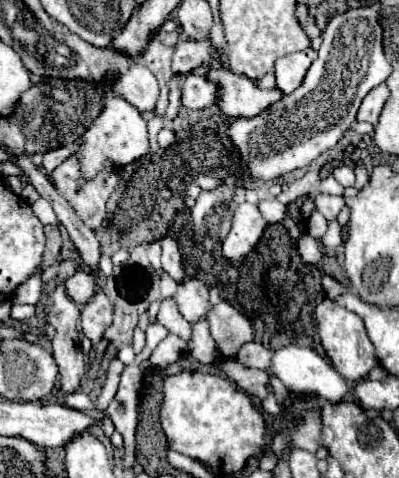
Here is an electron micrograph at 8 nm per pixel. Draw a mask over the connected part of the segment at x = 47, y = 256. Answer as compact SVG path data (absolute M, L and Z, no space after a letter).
M46 227L46 251L44 251L44 263L40 267L40 271L44 271L46 267L50 267L58 253L60 253L60 245L62 245L62 237L60 237L60 231L56 227Z

